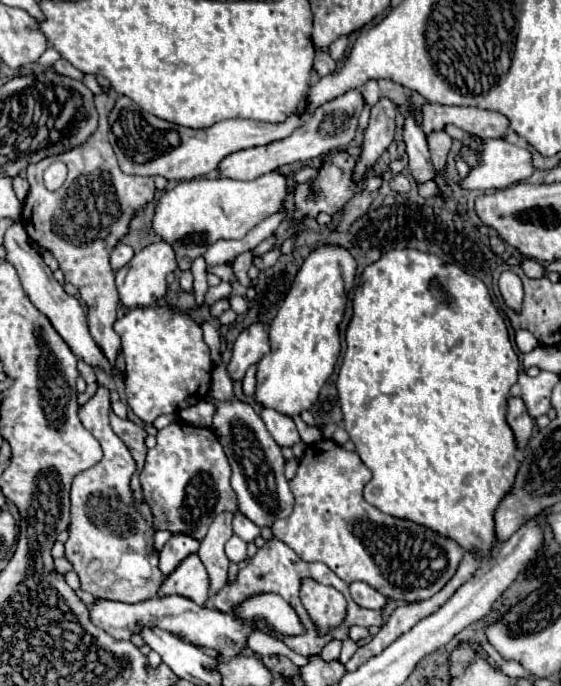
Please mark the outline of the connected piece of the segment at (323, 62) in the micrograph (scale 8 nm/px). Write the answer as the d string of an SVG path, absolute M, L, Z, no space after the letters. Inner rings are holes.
M317 52L317 56L315 56L315 70L317 70L319 76L329 76L329 74L335 72L335 68L337 68L335 60L329 54Z

